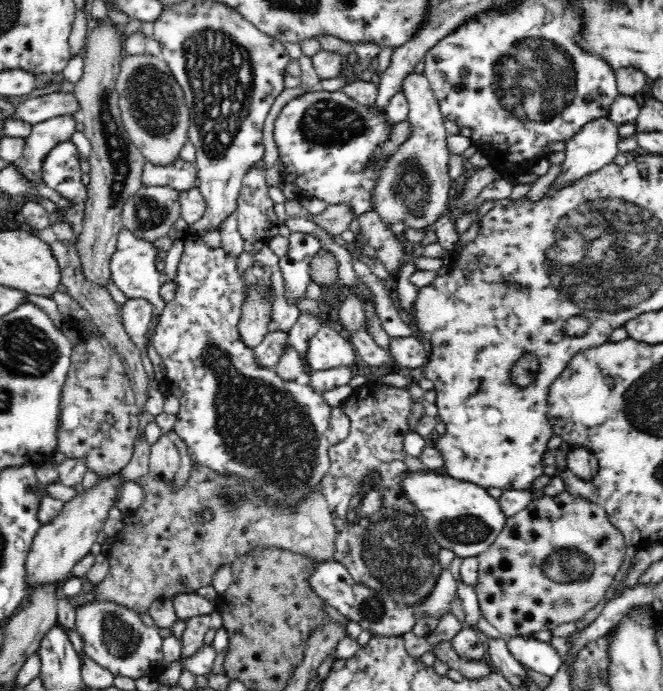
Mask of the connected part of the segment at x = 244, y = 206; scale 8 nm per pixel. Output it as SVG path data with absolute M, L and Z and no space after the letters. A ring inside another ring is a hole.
M252 168L248 174L242 179L241 187L236 197L235 215L237 218L237 228L242 239L244 240L243 250L256 252L264 246L269 245L269 241L272 237L278 235L278 217L274 213L274 202L268 195L268 184L266 183L264 170Z

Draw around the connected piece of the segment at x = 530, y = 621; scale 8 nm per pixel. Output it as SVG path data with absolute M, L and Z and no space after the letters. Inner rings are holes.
M566 492L553 497L542 496L539 500L531 501L525 510L507 518L495 541L485 551L477 554L479 570L474 588L481 614L498 632L512 637L526 637L539 630L550 631L560 624L575 622L602 600L618 567L622 564L625 550L622 534L608 522L602 507L570 496ZM572 548L584 552L584 556L588 556L594 562L590 582L556 584L548 580L545 576L548 570L572 570ZM553 602L561 602L561 607L557 611L552 610Z

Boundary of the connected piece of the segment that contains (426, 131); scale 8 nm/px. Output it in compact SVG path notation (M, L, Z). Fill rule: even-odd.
M406 73L400 85L400 92L408 102L408 121L412 124L412 136L396 148L392 160L382 170L374 190L374 211L390 224L403 220L406 228L425 228L426 234L426 227L434 224L447 212L451 182L447 165L450 160L446 144L448 134L444 131L443 114L432 93L430 81L422 73Z

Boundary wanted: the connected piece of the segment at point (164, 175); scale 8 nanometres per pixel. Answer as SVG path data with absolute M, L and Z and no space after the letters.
M176 157L173 163L154 164L144 163L141 183L146 186L169 186L174 190L183 191L198 187L197 168L193 162Z

